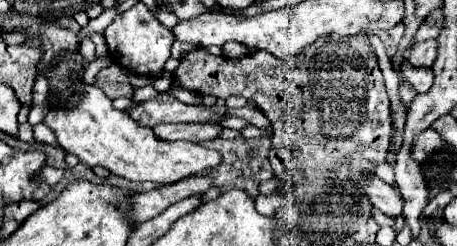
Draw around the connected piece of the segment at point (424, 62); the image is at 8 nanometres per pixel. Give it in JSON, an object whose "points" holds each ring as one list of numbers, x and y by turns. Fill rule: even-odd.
{"points":[[429,39,423,43,415,43,411,49,407,49,401,55,401,63,403,65,415,65,415,67,431,67,435,61,437,53,437,41]]}

